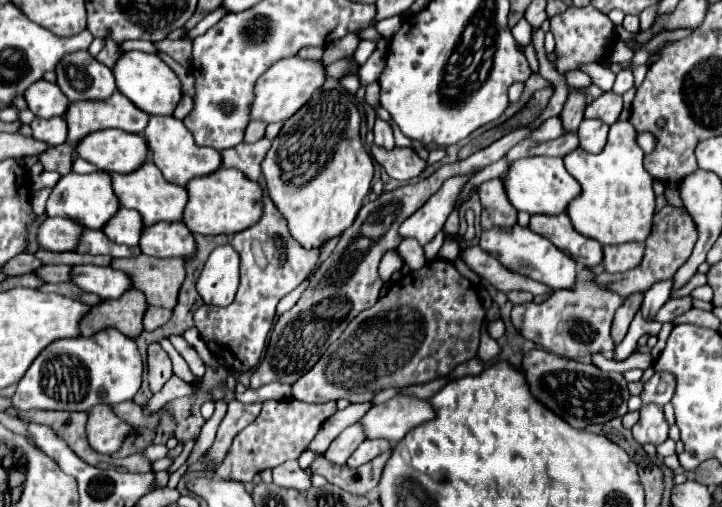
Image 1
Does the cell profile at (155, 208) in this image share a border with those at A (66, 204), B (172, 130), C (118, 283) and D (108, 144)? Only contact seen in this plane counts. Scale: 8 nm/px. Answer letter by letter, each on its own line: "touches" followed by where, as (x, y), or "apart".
A: touches (113, 189)
B: touches (163, 175)
C: apart
D: touches (129, 172)

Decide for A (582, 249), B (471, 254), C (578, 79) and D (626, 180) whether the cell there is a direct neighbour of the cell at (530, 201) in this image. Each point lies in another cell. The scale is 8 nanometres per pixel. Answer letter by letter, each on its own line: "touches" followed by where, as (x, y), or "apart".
A: touches (548, 214)
B: apart
C: apart
D: touches (574, 179)

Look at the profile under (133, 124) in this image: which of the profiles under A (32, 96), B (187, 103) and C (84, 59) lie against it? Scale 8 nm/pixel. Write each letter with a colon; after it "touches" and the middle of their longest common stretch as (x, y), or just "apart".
A: touches (66, 108)
B: apart
C: touches (94, 98)

